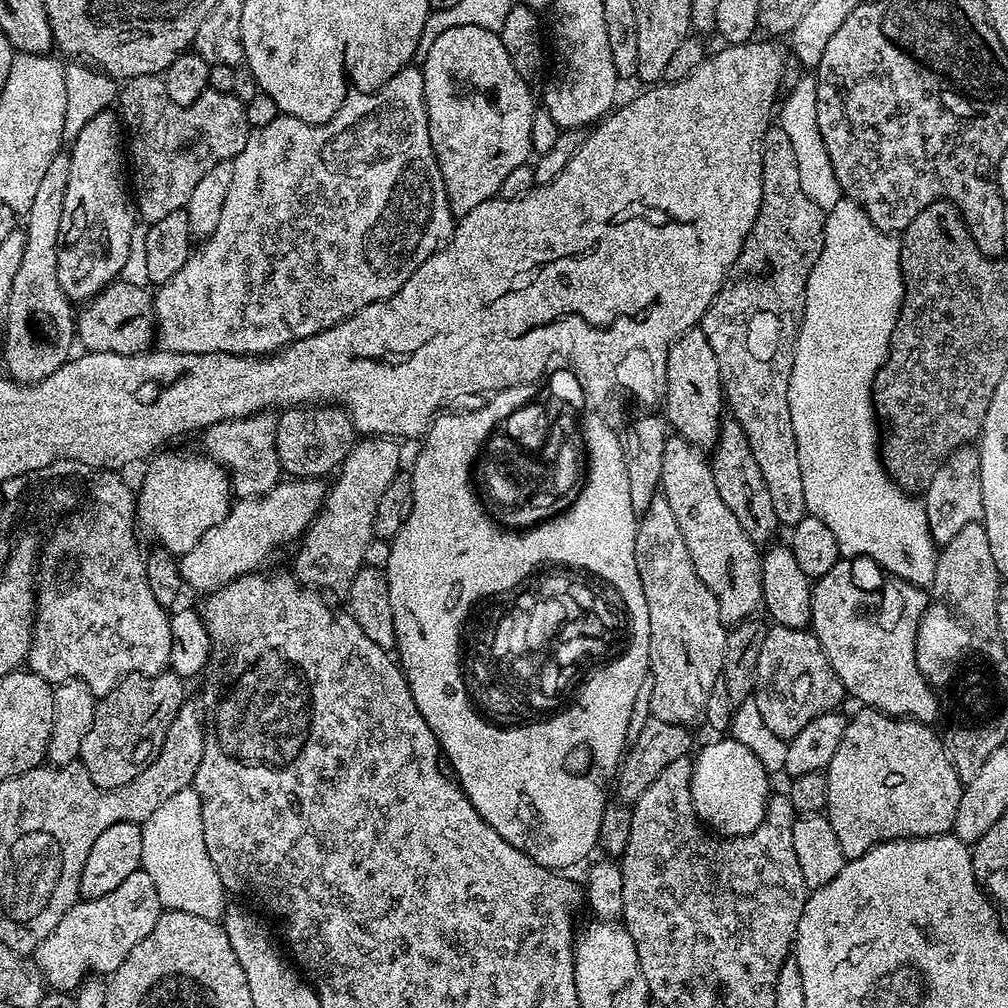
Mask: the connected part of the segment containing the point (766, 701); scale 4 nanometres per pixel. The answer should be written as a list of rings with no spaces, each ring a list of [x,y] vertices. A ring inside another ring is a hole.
[[[777,624],[769,627],[762,642],[762,654],[758,654],[754,699],[758,702],[762,722],[787,742],[802,730],[802,726],[814,722],[814,718],[837,711],[840,703],[846,700],[846,693],[815,632]]]

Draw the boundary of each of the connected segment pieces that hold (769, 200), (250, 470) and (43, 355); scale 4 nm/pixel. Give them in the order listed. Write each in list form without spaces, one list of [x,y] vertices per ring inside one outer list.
[[[778,126],[769,127],[768,133],[764,135],[764,153],[762,154],[762,206],[758,210],[758,218],[754,218],[754,226],[734,262],[734,266],[729,270],[724,284],[718,290],[714,302],[706,310],[706,314],[701,318],[699,328],[706,334],[706,339],[710,342],[710,347],[714,349],[714,358],[718,358],[720,367],[720,383],[724,389],[726,397],[726,408],[731,419],[742,426],[746,432],[746,442],[750,442],[750,454],[758,462],[758,467],[762,470],[762,478],[770,493],[774,514],[778,514],[781,525],[791,526],[802,522],[802,518],[808,515],[806,506],[806,494],[802,491],[802,466],[798,462],[798,442],[794,438],[794,426],[790,422],[790,402],[788,401],[788,391],[790,390],[790,374],[792,373],[792,350],[796,346],[796,336],[803,322],[804,303],[806,302],[806,282],[810,278],[810,270],[814,270],[814,262],[818,262],[818,254],[822,254],[824,245],[824,217],[826,212],[820,209],[805,195],[801,187],[801,179],[798,178],[797,155],[794,154],[793,143],[790,142],[789,135]]]
[[[265,410],[241,420],[224,420],[221,424],[211,424],[209,428],[204,429],[203,451],[228,473],[232,491],[237,497],[266,496],[276,484],[280,483],[282,469],[276,449],[277,419],[275,411]]]
[[[58,154],[46,166],[46,174],[42,177],[38,191],[34,193],[34,202],[30,202],[30,210],[26,214],[28,225],[23,225],[26,238],[26,254],[22,254],[22,263],[18,266],[18,274],[10,286],[10,298],[6,305],[8,317],[4,320],[4,364],[8,367],[7,375],[19,380],[21,384],[33,384],[58,370],[73,355],[76,340],[76,317],[73,301],[62,290],[62,282],[58,282],[58,246],[62,230],[62,202],[66,202],[66,186],[70,182],[71,155]]]

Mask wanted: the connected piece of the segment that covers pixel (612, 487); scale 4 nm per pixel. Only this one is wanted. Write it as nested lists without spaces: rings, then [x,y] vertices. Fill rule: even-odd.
[[[521,384],[519,388],[504,388],[501,392],[489,395],[485,399],[488,401],[481,406],[480,412],[476,408],[470,409],[469,412],[449,411],[447,414],[437,415],[436,419],[432,421],[423,437],[422,443],[424,445],[421,446],[420,453],[416,456],[416,465],[410,469],[412,509],[407,522],[402,526],[402,530],[398,530],[398,534],[393,536],[390,541],[392,550],[386,571],[390,586],[390,610],[394,614],[394,634],[396,635],[394,652],[398,657],[400,670],[404,673],[406,682],[410,686],[414,706],[418,706],[422,718],[426,718],[426,726],[430,726],[430,730],[436,735],[436,743],[440,746],[443,759],[446,761],[451,775],[468,795],[468,800],[474,806],[474,810],[478,810],[480,817],[491,828],[498,830],[498,834],[502,834],[502,838],[506,838],[506,842],[510,842],[510,846],[522,850],[529,858],[544,868],[568,870],[564,868],[574,867],[590,852],[597,851],[600,842],[602,814],[610,803],[610,797],[608,797],[608,792],[610,796],[610,785],[613,783],[626,751],[626,745],[630,740],[627,732],[630,710],[642,680],[650,675],[648,662],[648,655],[650,654],[650,610],[646,606],[646,594],[642,594],[642,578],[638,574],[638,562],[636,561],[638,515],[630,504],[630,485],[627,481],[626,464],[623,461],[623,446],[618,432],[616,436],[615,430],[608,425],[611,423],[603,415],[592,420],[592,425],[590,425],[592,427],[590,433],[592,440],[588,440],[588,449],[592,452],[590,457],[592,459],[592,480],[588,480],[588,492],[584,492],[584,496],[580,496],[580,504],[576,504],[576,508],[568,508],[568,516],[564,516],[564,520],[556,520],[556,524],[548,524],[548,528],[540,528],[540,532],[528,532],[528,536],[508,536],[508,532],[496,532],[496,528],[492,528],[492,524],[488,524],[488,520],[484,520],[484,516],[480,516],[480,508],[476,508],[476,500],[472,500],[472,496],[508,496],[508,464],[492,464],[492,456],[480,456],[480,460],[484,460],[484,468],[480,468],[480,472],[484,472],[484,476],[488,476],[488,484],[484,484],[484,488],[476,488],[476,484],[472,484],[472,464],[476,464],[476,452],[480,452],[480,440],[484,440],[484,432],[488,432],[488,428],[498,426],[498,422],[502,422],[502,418],[507,418],[510,414],[514,414],[514,410],[518,410],[518,406],[533,400],[537,395],[536,390],[538,390],[536,384]],[[536,560],[572,560],[572,564],[588,564],[588,568],[596,568],[596,572],[604,572],[604,576],[608,576],[608,580],[616,580],[616,584],[620,584],[620,592],[624,592],[624,600],[628,600],[628,608],[632,608],[632,624],[636,624],[636,628],[632,628],[632,648],[628,648],[628,656],[624,656],[624,660],[620,660],[620,664],[612,664],[612,668],[608,668],[608,672],[604,672],[604,676],[596,676],[596,680],[592,680],[592,684],[588,684],[588,692],[584,692],[584,700],[580,700],[580,704],[576,704],[576,708],[572,708],[572,712],[568,712],[568,716],[560,716],[560,720],[552,720],[552,724],[540,724],[540,728],[520,728],[520,732],[496,732],[496,728],[484,728],[484,724],[480,724],[480,720],[476,720],[476,716],[472,716],[472,712],[468,712],[468,700],[464,700],[464,688],[460,688],[460,676],[456,676],[456,628],[460,628],[460,616],[464,616],[464,608],[468,608],[468,604],[472,604],[472,600],[476,600],[476,596],[480,596],[480,592],[496,592],[496,588],[508,588],[508,584],[516,584],[516,580],[520,580],[520,576],[524,576],[524,572],[528,572],[528,568],[532,568],[532,564],[536,564]],[[460,576],[480,576],[480,580],[460,580]]]

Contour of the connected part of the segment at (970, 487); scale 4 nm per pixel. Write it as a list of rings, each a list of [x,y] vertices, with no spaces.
[[[965,446],[953,452],[940,465],[940,469],[928,483],[928,487],[923,489],[922,499],[926,516],[930,522],[932,541],[937,546],[948,544],[950,538],[954,538],[962,530],[962,526],[970,526],[983,521],[979,447]]]

